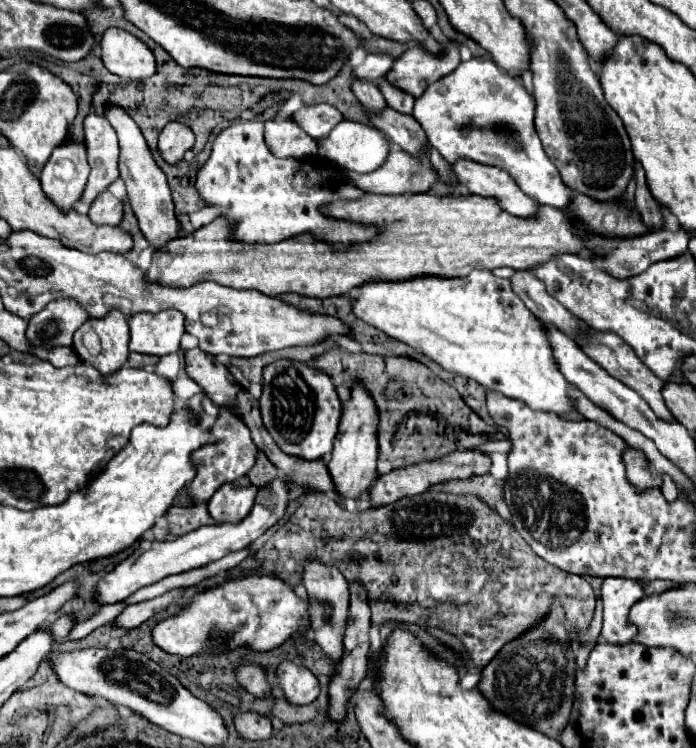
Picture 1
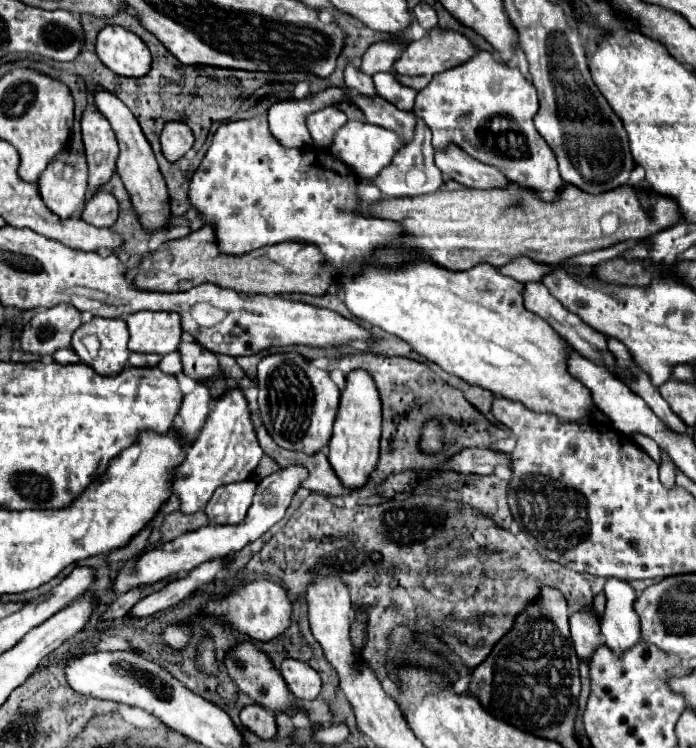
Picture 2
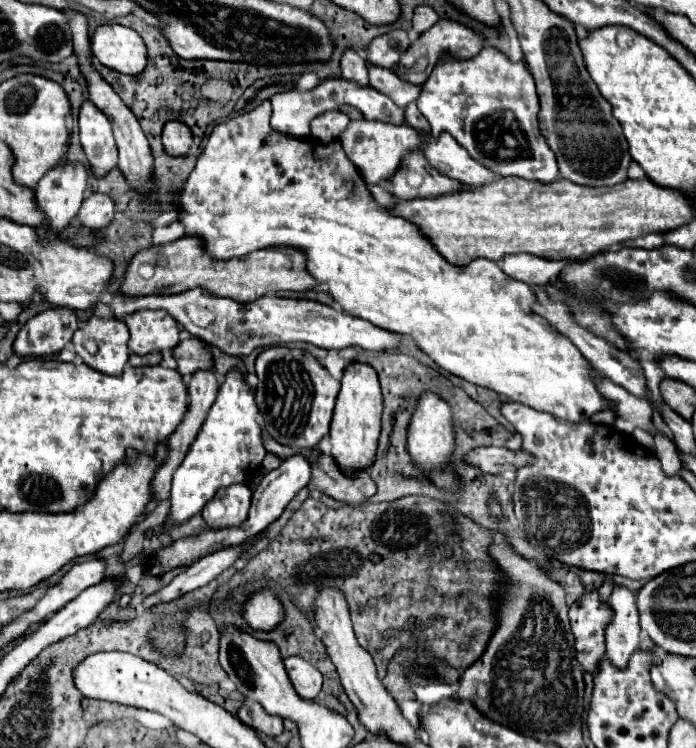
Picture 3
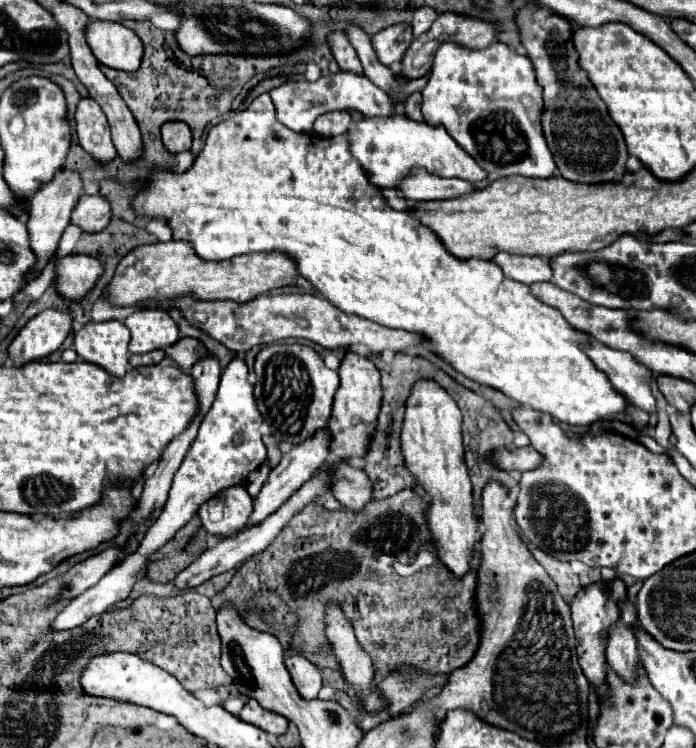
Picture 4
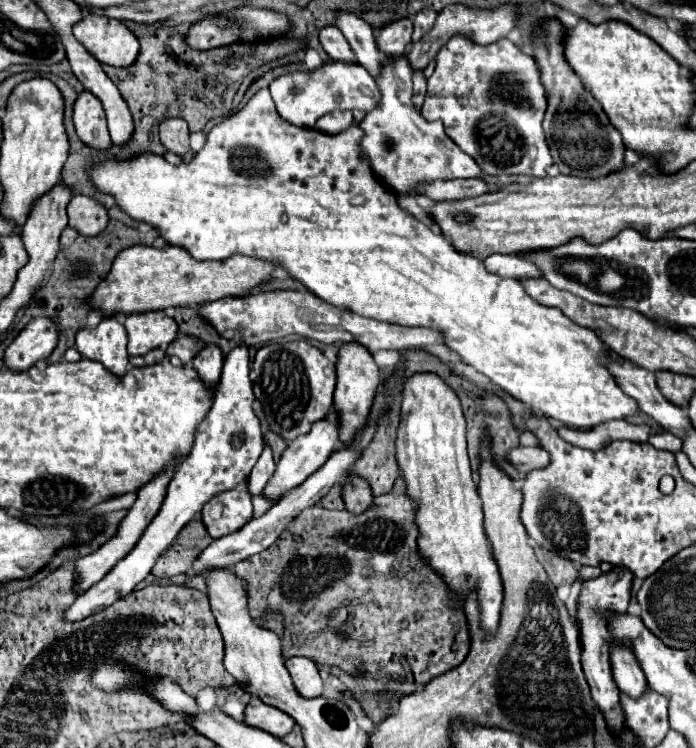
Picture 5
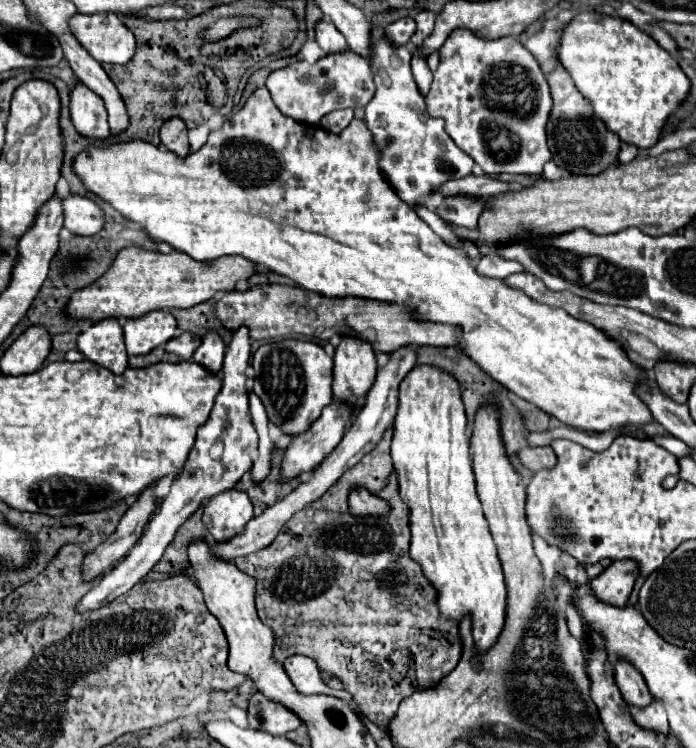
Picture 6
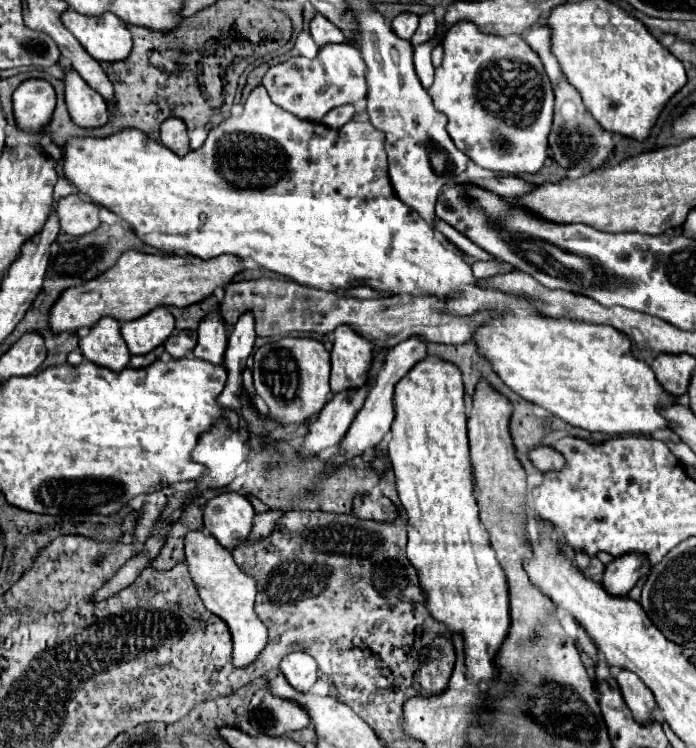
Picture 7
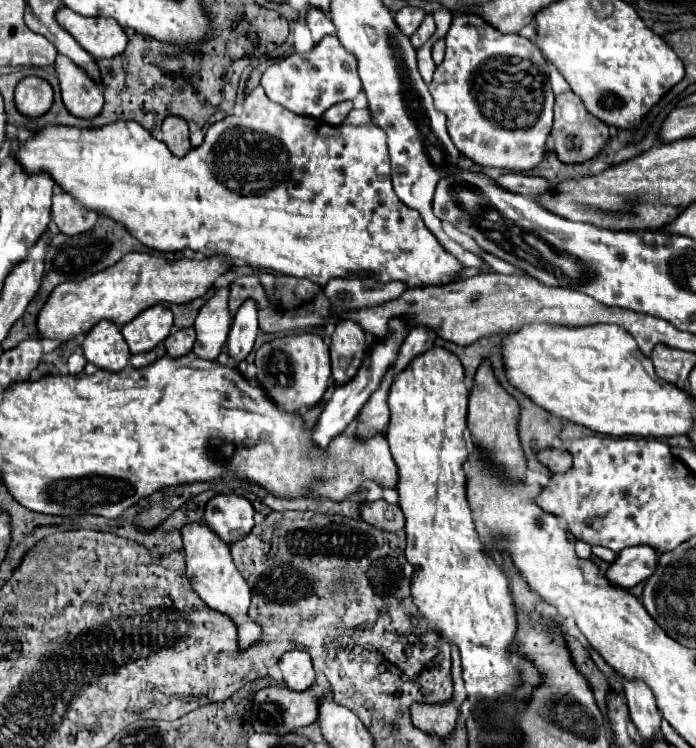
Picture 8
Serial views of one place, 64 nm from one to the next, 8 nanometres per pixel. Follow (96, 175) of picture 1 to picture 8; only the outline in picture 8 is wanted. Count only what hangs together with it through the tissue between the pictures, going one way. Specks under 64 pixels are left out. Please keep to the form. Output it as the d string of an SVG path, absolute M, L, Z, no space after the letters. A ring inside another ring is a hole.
M58 54L54 62L60 90L62 90L62 100L68 112L80 118L94 118L100 114L104 106L104 96L98 84L68 56Z

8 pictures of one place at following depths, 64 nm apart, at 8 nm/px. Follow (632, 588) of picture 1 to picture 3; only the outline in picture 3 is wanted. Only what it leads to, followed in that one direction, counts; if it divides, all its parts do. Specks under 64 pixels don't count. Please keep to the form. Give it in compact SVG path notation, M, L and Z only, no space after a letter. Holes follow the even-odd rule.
M614 586L608 604L614 610L614 618L606 626L606 656L616 668L626 668L628 660L640 650L640 624L636 598L630 590Z

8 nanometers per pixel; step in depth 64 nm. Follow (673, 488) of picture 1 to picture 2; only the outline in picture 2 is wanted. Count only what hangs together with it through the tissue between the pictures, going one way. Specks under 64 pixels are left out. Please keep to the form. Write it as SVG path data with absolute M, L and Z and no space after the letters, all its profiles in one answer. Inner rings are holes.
M660 452L660 454L662 454L660 480L662 480L662 484L664 484L666 488L670 488L670 486L674 486L674 480L676 480L676 472L678 472L678 468L676 468L676 464L672 464L672 462L668 460L668 456L666 456L664 452Z

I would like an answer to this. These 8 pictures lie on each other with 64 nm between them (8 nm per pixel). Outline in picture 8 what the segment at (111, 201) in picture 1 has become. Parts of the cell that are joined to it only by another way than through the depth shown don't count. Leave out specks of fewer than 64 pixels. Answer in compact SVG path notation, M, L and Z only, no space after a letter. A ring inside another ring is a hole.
M66 192L54 194L54 198L52 198L52 220L62 234L74 236L74 234L86 232L94 226L96 218L98 218L96 212L84 208L82 204L72 200L72 196L68 196Z

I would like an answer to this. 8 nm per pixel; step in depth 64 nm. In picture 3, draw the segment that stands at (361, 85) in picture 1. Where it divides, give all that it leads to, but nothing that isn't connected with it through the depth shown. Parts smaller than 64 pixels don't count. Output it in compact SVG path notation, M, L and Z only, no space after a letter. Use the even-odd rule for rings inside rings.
M346 48L342 52L340 58L340 68L342 68L342 76L350 78L362 86L368 84L368 70L364 66L364 60L360 58L360 54L354 48Z

